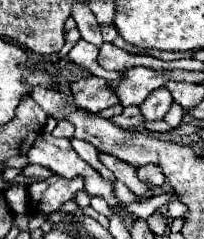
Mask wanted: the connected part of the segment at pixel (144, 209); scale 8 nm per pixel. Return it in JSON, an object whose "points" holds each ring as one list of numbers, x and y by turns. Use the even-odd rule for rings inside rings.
{"points":[[171,191,162,195,153,196,152,198,141,203,127,203,126,205,123,205,121,209,126,212,133,213,136,217,148,219,148,217,151,216,156,210,169,203,171,194,176,195,174,191]]}

